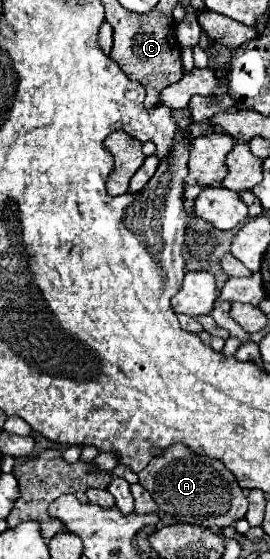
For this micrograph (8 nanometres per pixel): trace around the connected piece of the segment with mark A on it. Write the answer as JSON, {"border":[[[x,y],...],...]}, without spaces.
{"border":[[[173,445],[165,451],[165,455],[153,459],[139,473],[139,485],[153,495],[163,513],[169,513],[179,523],[223,529],[243,519],[247,513],[247,497],[233,473],[221,467],[219,461],[195,455],[183,445]]]}

